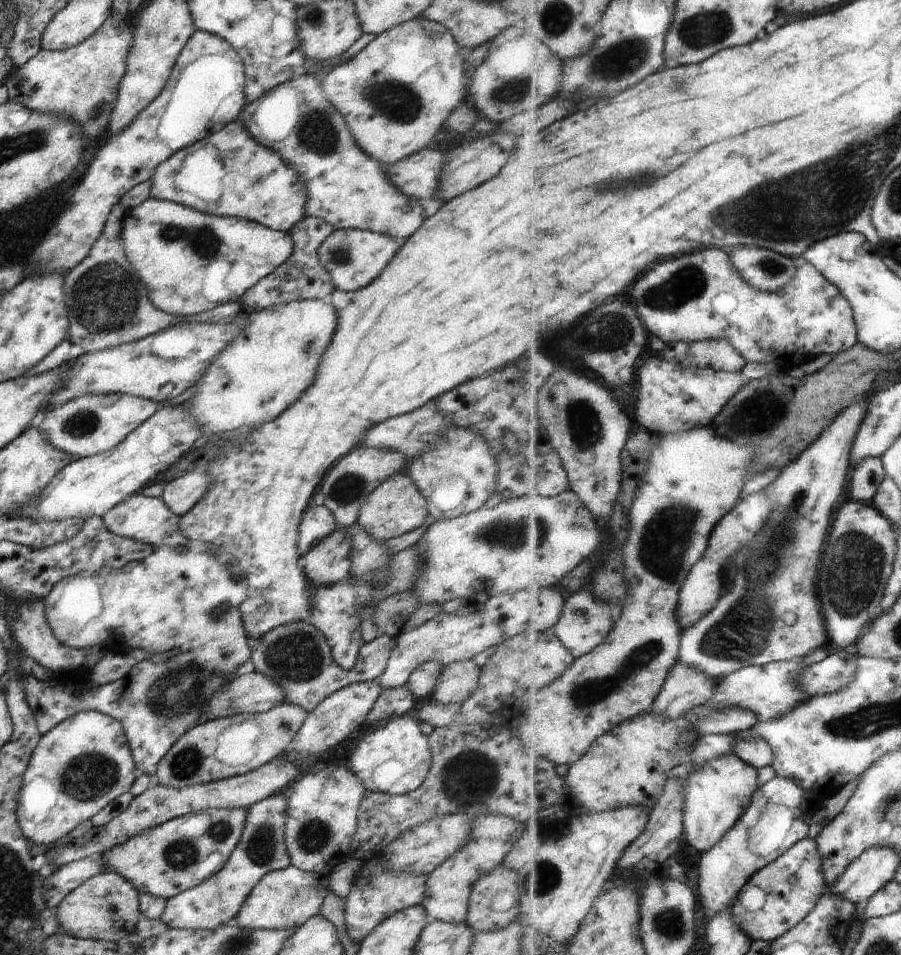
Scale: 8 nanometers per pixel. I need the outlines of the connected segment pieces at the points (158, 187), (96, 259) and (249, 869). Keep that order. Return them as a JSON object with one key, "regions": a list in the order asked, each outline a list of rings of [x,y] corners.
{"regions":[[[[178,152],[170,155],[168,160],[159,164],[152,175],[151,182],[151,196],[155,199],[174,201],[181,205],[194,206],[190,194],[180,192],[174,186],[174,176],[178,172]]],[[[120,203],[115,204],[111,208],[102,234],[94,241],[88,256],[65,276],[64,304],[69,320],[67,338],[72,344],[82,346],[85,352],[90,354],[143,339],[180,322],[229,323],[242,316],[245,310],[239,300],[185,317],[171,315],[156,308],[147,297],[146,285],[125,257],[121,235],[124,215],[123,206]]],[[[278,792],[249,806],[240,841],[227,858],[226,864],[214,876],[207,877],[198,886],[167,901],[161,919],[168,928],[207,931],[232,923],[252,889],[266,873],[291,865],[285,845],[287,798],[284,793]]]]}

